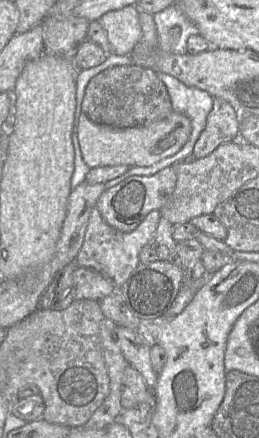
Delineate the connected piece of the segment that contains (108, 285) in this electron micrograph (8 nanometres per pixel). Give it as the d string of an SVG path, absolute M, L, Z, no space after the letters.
M77 267L73 272L75 300L99 301L115 292L116 286L107 277L92 268Z

